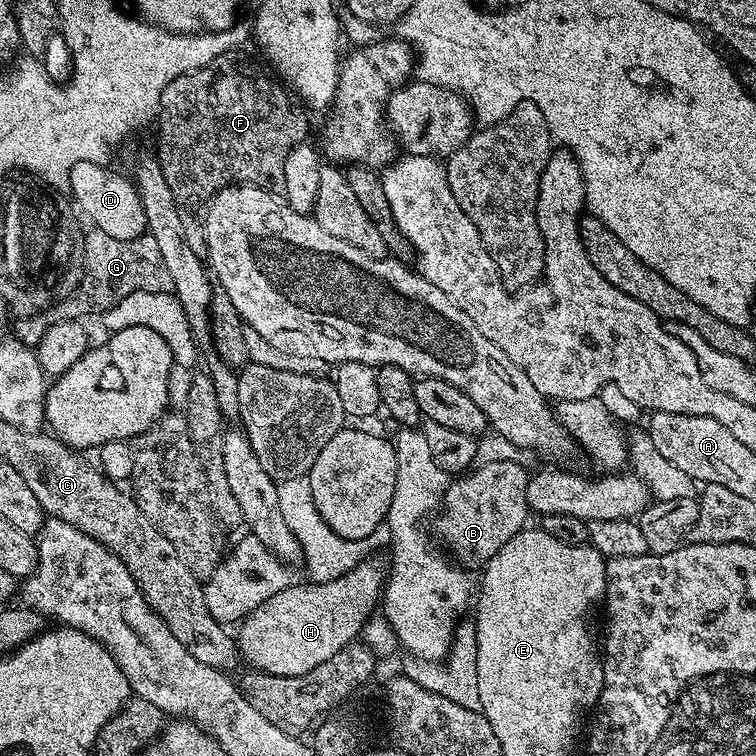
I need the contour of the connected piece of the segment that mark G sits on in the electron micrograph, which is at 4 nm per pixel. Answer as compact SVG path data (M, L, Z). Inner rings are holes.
M93 227L92 232L85 231L82 236L84 246L84 273L80 284L71 296L59 300L45 312L34 315L15 317L12 322L12 334L28 347L35 347L36 342L50 326L61 324L64 320L96 316L110 311L122 298L135 292L166 292L172 287L170 274L166 274L166 262L158 251L158 242L147 234L129 240L110 238L101 228Z

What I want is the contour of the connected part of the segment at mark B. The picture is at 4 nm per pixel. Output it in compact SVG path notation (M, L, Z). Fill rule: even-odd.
M507 460L480 464L449 483L434 516L435 535L438 540L440 535L439 543L447 549L457 565L468 570L483 569L488 560L494 558L494 554L498 554L506 542L510 542L510 538L525 531L530 517L526 498L529 475L525 465L516 460Z

